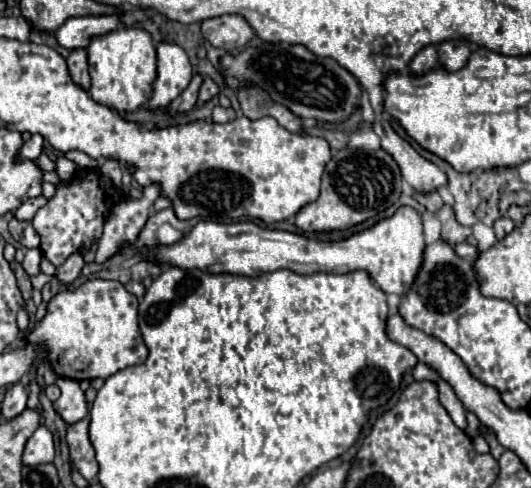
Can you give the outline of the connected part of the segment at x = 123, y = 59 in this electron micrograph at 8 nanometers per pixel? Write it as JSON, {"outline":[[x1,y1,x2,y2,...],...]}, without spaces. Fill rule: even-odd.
{"outline":[[118,28,104,36,92,38,88,46,88,64,94,102,116,112,134,112,148,102,152,84,156,80,156,46,152,36,140,28]]}

